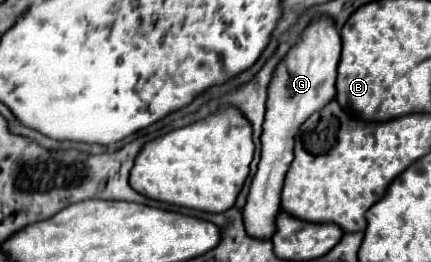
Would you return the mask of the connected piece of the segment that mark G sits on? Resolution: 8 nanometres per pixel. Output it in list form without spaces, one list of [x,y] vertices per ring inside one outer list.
[[[318,18],[314,20],[302,34],[302,40],[288,52],[288,56],[278,64],[274,78],[270,82],[268,88],[268,102],[266,102],[266,120],[262,126],[262,158],[258,162],[258,172],[252,180],[250,186],[250,194],[246,198],[246,206],[242,210],[242,218],[244,218],[244,228],[248,230],[248,234],[252,234],[254,238],[272,238],[276,232],[276,216],[280,212],[280,192],[282,192],[282,184],[284,184],[284,176],[292,164],[294,158],[294,142],[292,138],[296,136],[296,130],[316,112],[322,110],[328,102],[332,102],[336,88],[336,68],[340,62],[340,34],[334,26],[334,20],[330,18]]]

